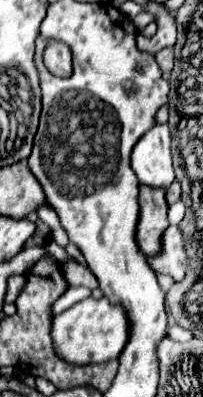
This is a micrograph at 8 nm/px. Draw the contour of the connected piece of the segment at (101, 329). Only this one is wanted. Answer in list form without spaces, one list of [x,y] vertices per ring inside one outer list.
[[[106,297],[102,299],[84,299],[52,321],[50,337],[54,343],[54,351],[60,359],[72,365],[90,365],[90,363],[104,363],[118,359],[120,351],[124,349],[128,341],[128,321],[126,313],[120,311],[120,307],[114,307],[108,303]]]

